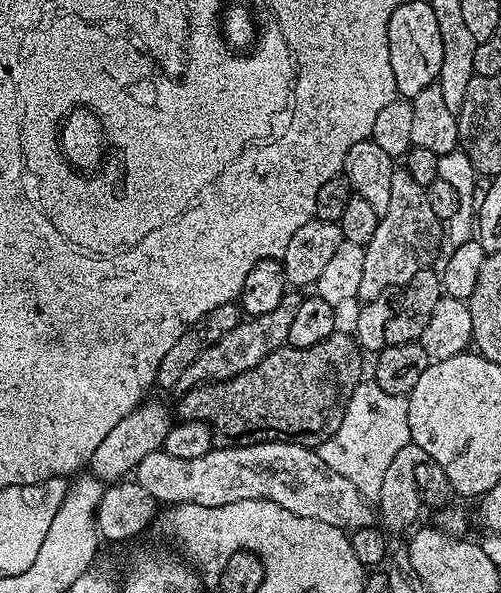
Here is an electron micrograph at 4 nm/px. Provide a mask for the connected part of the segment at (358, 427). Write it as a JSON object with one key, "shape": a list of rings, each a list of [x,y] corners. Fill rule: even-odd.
{"shape":[[[374,380],[357,384],[348,400],[338,433],[325,441],[316,451],[325,466],[347,478],[365,500],[378,501],[382,469],[387,461],[387,438],[409,439],[408,402],[406,397],[388,394]]]}

